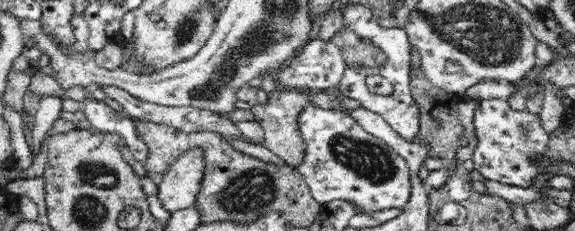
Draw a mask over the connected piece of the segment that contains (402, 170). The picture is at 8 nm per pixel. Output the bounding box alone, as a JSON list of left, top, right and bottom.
[297,103,411,213]

